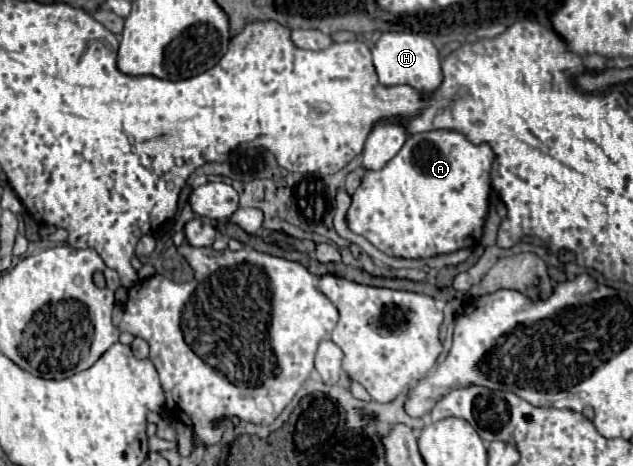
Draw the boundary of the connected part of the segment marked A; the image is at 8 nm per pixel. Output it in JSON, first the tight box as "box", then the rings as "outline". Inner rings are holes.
{"box":[347,129,495,259],"outline":[[[439,129],[409,135],[401,151],[383,169],[367,171],[363,175],[363,181],[355,191],[347,213],[349,229],[369,239],[385,255],[405,259],[427,259],[433,255],[447,255],[465,247],[473,247],[481,239],[489,209],[489,171],[493,159],[495,153],[487,143],[473,145],[457,131]]]}

